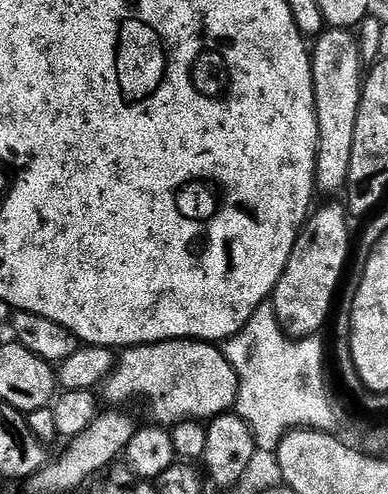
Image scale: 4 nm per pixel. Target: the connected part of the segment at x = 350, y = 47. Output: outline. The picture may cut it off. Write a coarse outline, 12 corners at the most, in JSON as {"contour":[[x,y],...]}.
{"contour":[[327,27],[312,44],[314,182],[346,187],[364,65],[358,37]]}

